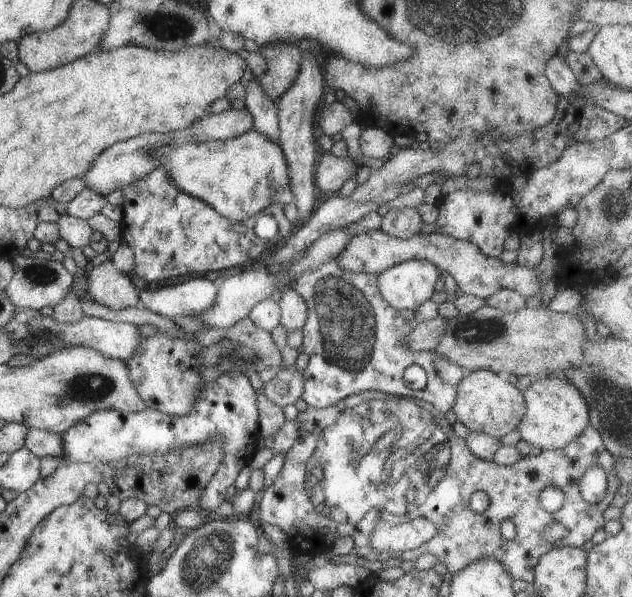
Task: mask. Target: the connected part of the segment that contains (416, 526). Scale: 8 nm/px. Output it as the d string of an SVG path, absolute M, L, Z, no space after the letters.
M425 518L406 519L405 522L393 526L393 544L395 551L410 551L425 544L437 534L437 526Z

